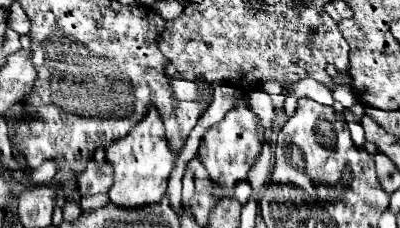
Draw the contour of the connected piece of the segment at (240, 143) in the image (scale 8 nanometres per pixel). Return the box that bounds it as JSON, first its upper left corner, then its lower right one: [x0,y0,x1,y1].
[198,96,264,198]

